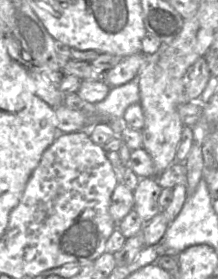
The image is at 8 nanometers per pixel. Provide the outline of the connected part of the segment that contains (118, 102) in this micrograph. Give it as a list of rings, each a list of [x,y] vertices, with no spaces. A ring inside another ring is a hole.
[[[137,75],[130,82],[111,87],[109,94],[100,102],[88,103],[85,110],[88,113],[94,113],[97,117],[110,124],[123,123],[123,115],[127,107],[134,103],[139,103],[139,76]]]

